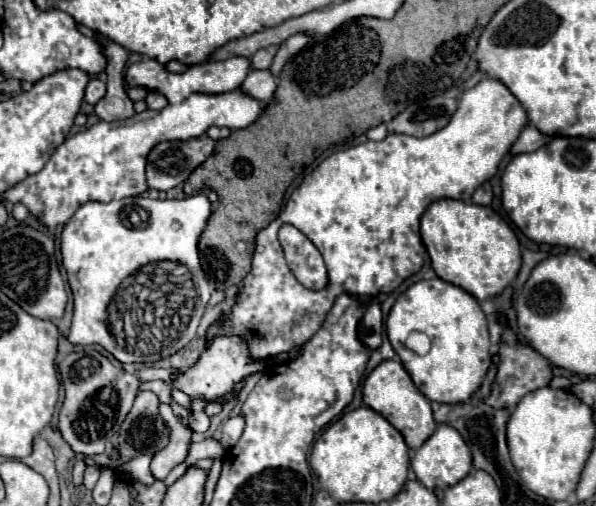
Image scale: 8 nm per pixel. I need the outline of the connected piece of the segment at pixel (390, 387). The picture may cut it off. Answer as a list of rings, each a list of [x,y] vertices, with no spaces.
[[[384,360],[368,374],[368,378],[364,380],[364,388],[362,388],[362,400],[368,408],[372,408],[380,416],[384,416],[404,436],[408,448],[412,448],[412,450],[418,450],[432,436],[432,432],[438,426],[432,418],[430,400],[424,394],[420,394],[420,390],[414,386],[410,374],[398,360]]]

